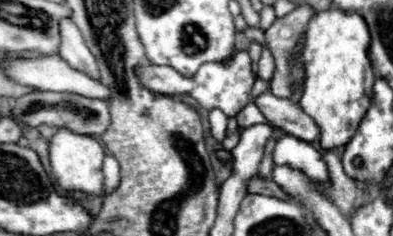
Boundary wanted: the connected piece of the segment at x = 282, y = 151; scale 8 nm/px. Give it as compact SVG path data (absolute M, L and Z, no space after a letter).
M281 133L277 137L275 149L273 149L273 163L289 165L303 171L309 183L313 185L329 185L329 171L321 151L317 151L311 143L295 139L293 135Z

